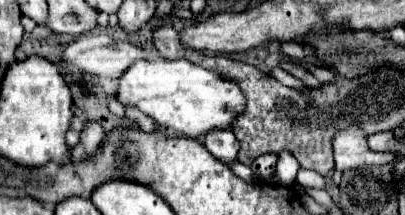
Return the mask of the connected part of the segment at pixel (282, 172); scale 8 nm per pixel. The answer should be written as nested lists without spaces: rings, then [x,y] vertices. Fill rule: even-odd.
[[[280,152],[278,166],[276,166],[276,176],[284,186],[290,186],[294,182],[298,168],[300,168],[298,160],[294,160],[294,156],[290,156],[290,152]]]

